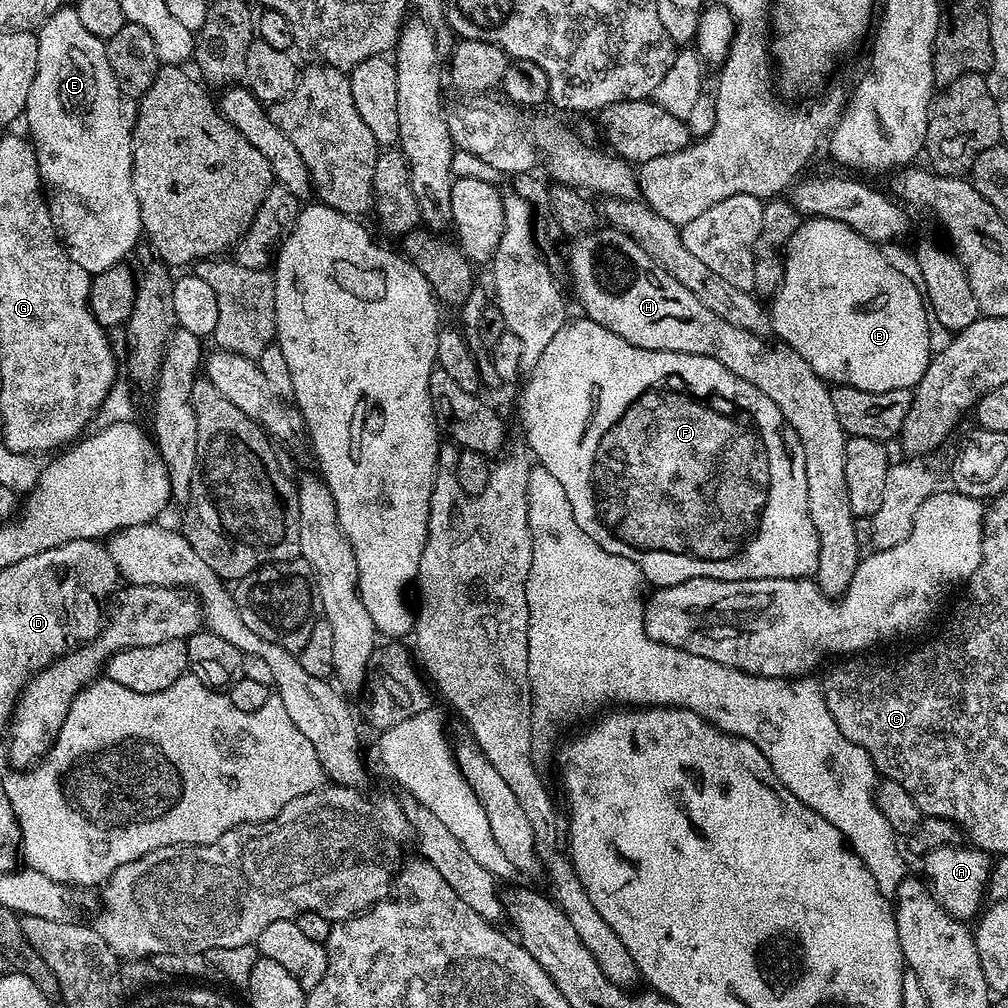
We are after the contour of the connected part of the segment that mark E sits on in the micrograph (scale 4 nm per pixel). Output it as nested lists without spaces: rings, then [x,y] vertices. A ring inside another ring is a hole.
[[[61,6],[53,16],[49,16],[40,25],[36,41],[38,42],[38,70],[34,74],[34,86],[30,86],[30,98],[24,107],[24,116],[26,121],[28,120],[26,132],[36,148],[40,182],[46,193],[46,207],[52,213],[52,222],[59,239],[71,260],[78,262],[78,266],[82,266],[82,270],[95,274],[127,261],[132,247],[142,238],[138,198],[134,198],[134,186],[132,185],[132,129],[126,126],[126,122],[122,122],[122,110],[120,109],[122,97],[118,90],[118,82],[114,82],[114,70],[110,70],[105,41],[99,40],[97,36],[90,34],[90,30],[86,30],[86,26],[82,26],[75,7]]]

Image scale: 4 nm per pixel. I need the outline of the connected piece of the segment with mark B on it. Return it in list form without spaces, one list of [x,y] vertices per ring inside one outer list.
[[[821,216],[800,223],[782,250],[784,277],[770,300],[771,331],[776,331],[775,339],[781,345],[806,358],[810,370],[829,385],[849,384],[871,392],[914,389],[933,358],[926,297],[921,287],[890,266],[884,252],[881,245],[871,244],[850,226]]]

